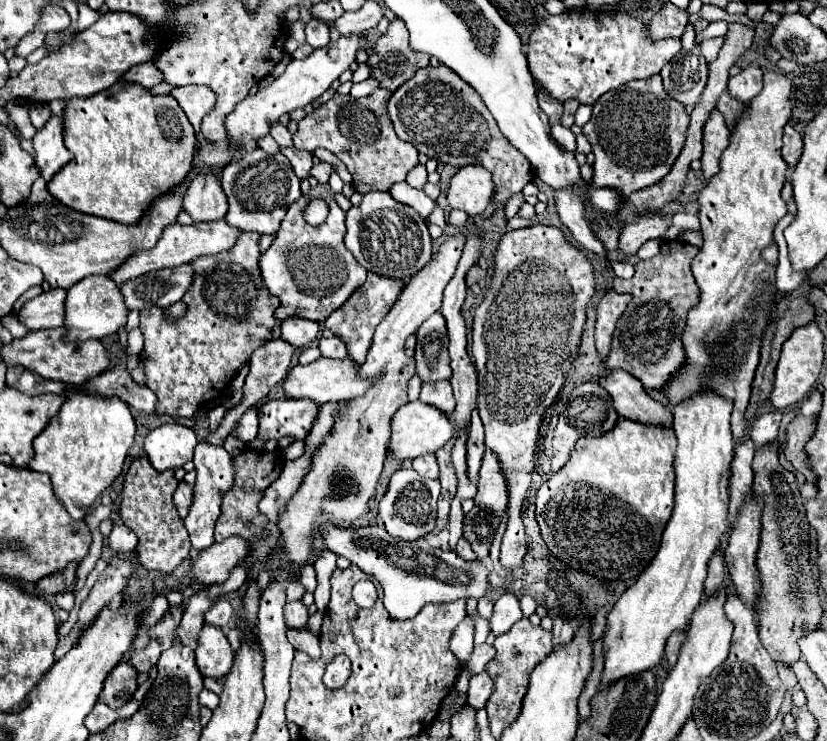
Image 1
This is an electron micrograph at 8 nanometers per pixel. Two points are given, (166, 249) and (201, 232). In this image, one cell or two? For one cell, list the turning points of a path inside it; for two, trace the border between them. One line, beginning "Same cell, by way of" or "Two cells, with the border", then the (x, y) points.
Same cell, by way of (172, 249)

